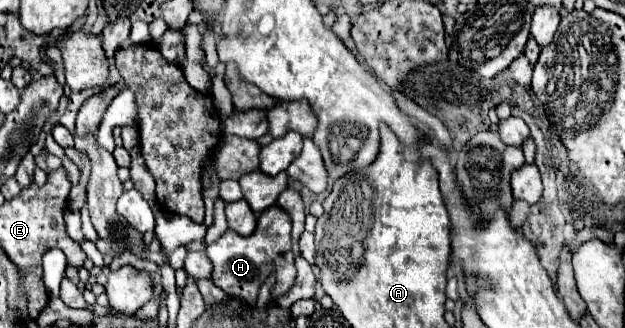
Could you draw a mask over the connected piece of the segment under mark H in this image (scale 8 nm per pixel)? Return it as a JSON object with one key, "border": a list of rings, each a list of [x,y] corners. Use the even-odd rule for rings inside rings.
{"border":[[[270,206],[264,210],[258,218],[258,226],[254,234],[250,236],[240,236],[232,230],[226,230],[216,242],[208,244],[206,254],[212,262],[212,276],[210,280],[222,288],[230,296],[238,296],[246,300],[248,304],[256,302],[258,290],[262,282],[268,278],[270,270],[276,270],[276,284],[272,288],[272,298],[282,296],[294,282],[296,278],[296,268],[294,268],[294,254],[292,254],[292,244],[290,244],[290,216],[280,208],[280,206]]]}

